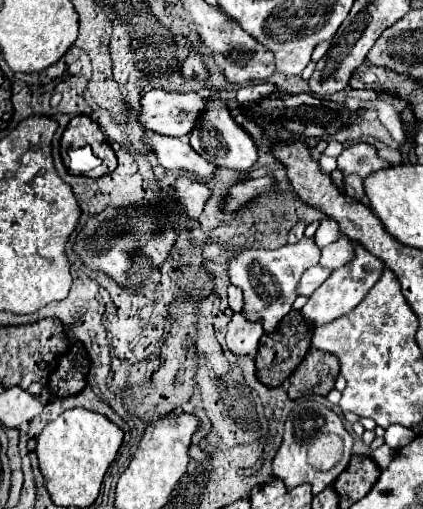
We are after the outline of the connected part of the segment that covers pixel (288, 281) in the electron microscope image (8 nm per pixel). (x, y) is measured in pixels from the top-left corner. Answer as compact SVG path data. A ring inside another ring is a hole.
M304 237L296 245L284 245L274 251L266 249L242 249L228 261L228 277L230 283L242 289L244 293L244 307L242 315L256 323L260 321L266 333L272 333L282 317L292 311L292 303L298 297L298 283L306 269L314 267L320 259L320 249L316 247L314 239ZM268 273L268 277L266 277Z

